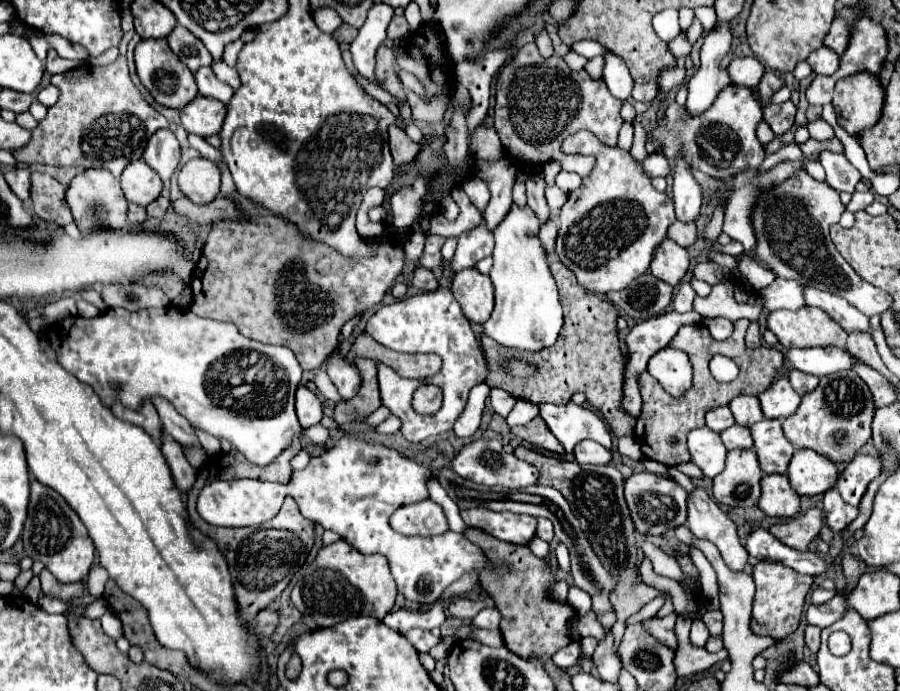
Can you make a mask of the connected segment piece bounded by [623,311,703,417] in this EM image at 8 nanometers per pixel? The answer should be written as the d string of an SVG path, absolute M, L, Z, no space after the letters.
M669 311L665 315L659 315L659 317L651 317L647 321L641 321L637 323L631 333L627 335L627 357L629 357L629 363L625 367L625 375L627 375L627 381L625 381L625 401L623 401L623 407L625 411L629 411L633 417L637 417L641 413L641 405L643 405L643 399L641 399L641 391L639 391L639 375L643 371L647 371L647 361L663 347L669 345L669 341L675 337L675 333L679 331L681 325L695 325L695 323L701 323L703 317L697 313L697 311L689 311L689 313L677 313L677 311Z

